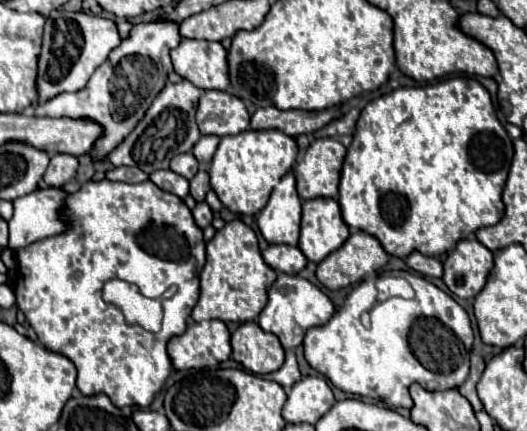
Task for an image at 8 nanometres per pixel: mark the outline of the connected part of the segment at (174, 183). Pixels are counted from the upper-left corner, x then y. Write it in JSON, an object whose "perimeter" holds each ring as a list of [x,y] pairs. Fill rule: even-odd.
{"perimeter":[[[155,170],[149,178],[161,190],[171,192],[171,194],[175,194],[179,198],[185,198],[189,194],[189,182],[185,178],[181,178],[179,174],[173,174],[173,170]]]}

